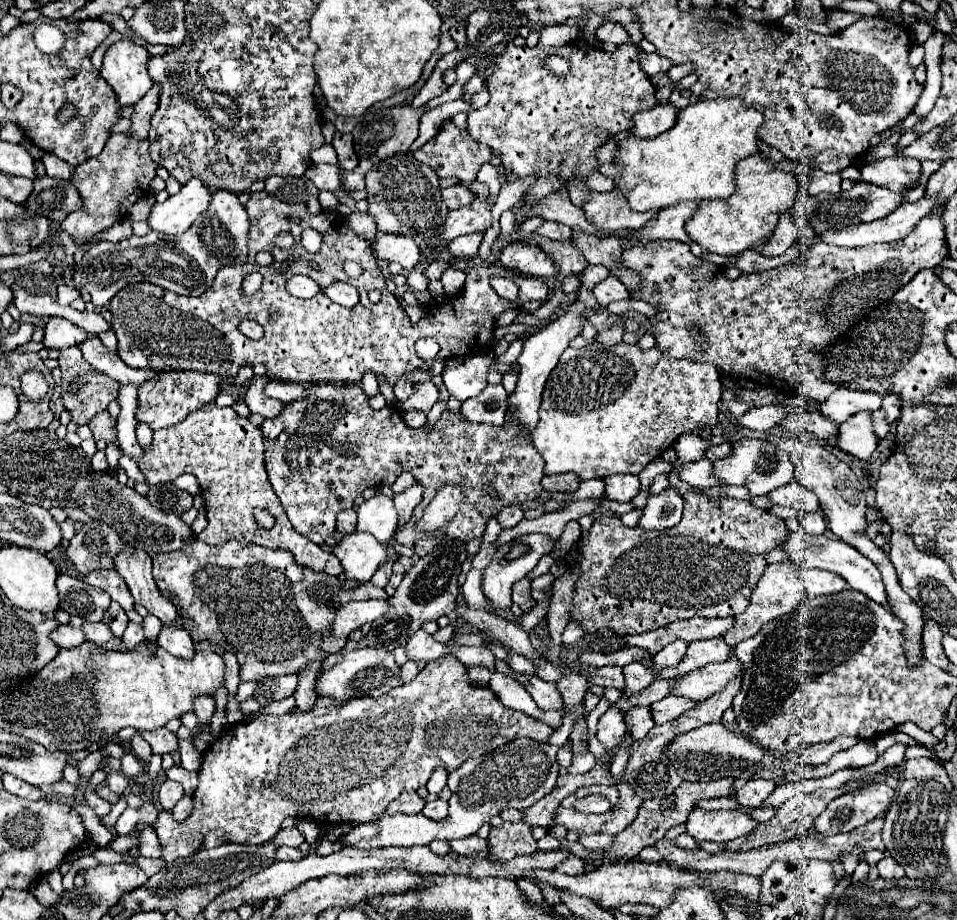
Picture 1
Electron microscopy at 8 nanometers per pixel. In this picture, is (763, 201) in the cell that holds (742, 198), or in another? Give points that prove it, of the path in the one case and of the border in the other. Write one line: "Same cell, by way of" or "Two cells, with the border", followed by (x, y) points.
Same cell, by way of (752, 205)

